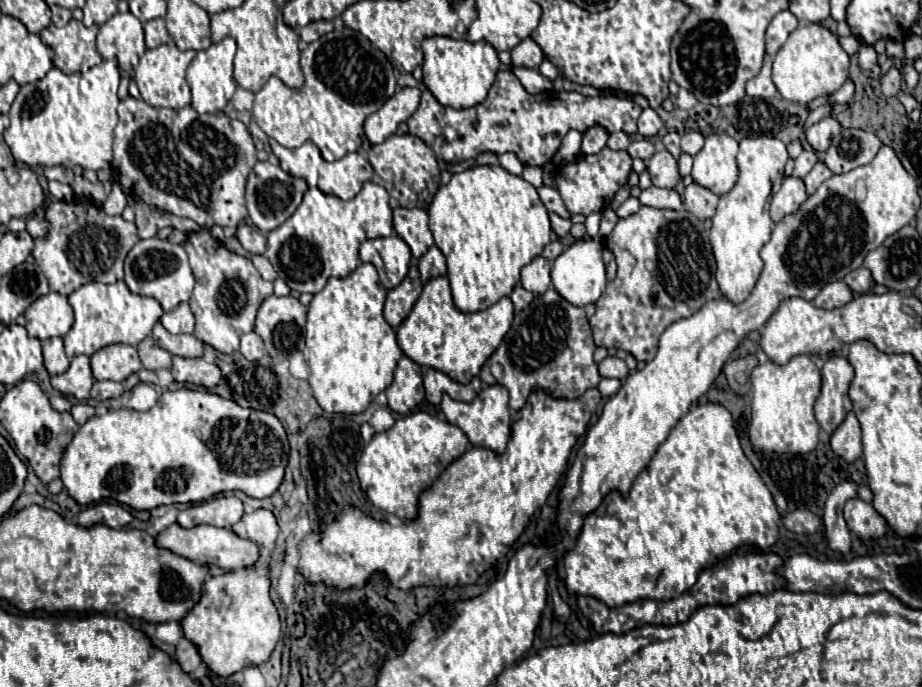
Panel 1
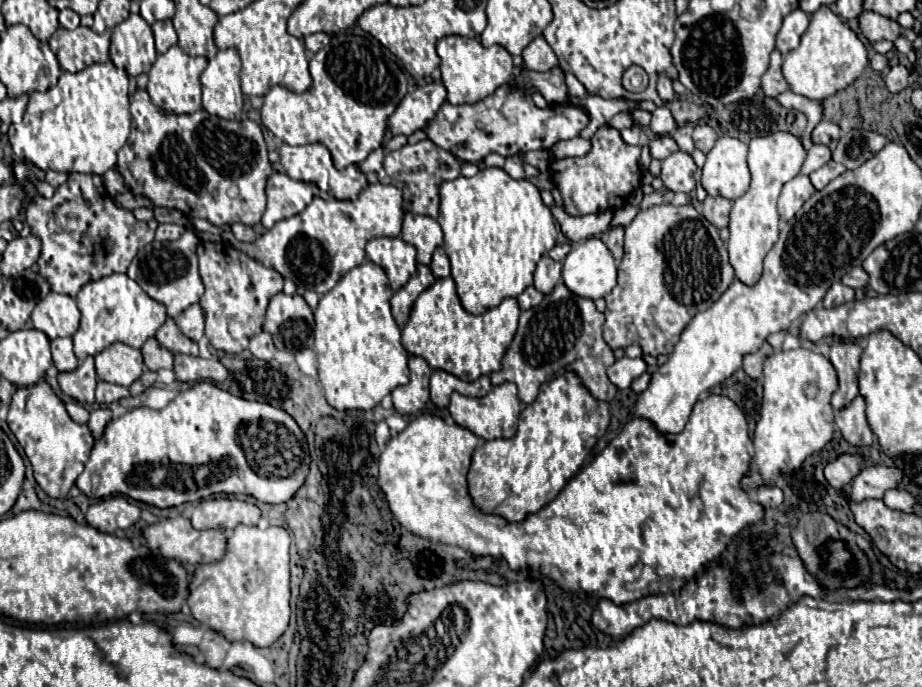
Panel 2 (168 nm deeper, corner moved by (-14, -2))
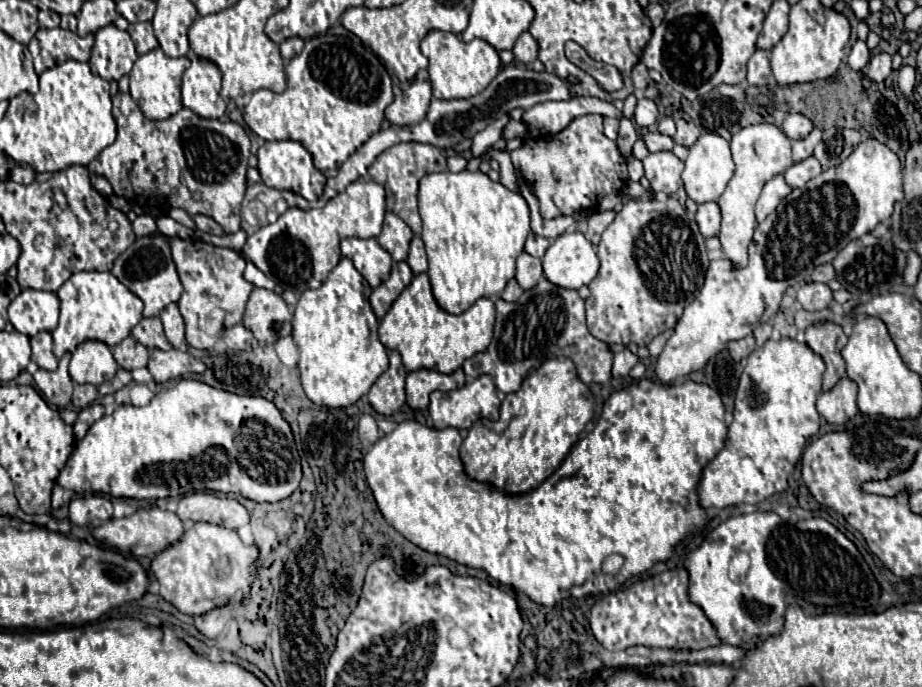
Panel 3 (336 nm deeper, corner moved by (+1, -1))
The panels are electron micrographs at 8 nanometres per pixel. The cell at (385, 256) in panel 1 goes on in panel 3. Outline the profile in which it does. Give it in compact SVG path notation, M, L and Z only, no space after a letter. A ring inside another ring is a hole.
M343 239L341 241L343 257L349 257L355 269L367 279L367 283L375 289L385 279L389 279L391 271L391 255L377 243L377 239Z

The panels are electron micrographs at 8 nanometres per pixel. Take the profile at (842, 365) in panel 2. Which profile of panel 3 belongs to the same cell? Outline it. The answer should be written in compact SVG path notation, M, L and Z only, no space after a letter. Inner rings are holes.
M819 323L805 331L807 345L823 357L827 369L823 373L823 391L831 391L839 379L845 377L845 361L841 357L841 347L847 343L847 335L841 327L833 323Z

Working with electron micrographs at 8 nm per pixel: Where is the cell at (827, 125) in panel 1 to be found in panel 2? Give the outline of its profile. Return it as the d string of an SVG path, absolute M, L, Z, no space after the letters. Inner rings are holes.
M820 120L816 128L812 130L812 142L814 144L830 144L840 138L840 128L828 120Z

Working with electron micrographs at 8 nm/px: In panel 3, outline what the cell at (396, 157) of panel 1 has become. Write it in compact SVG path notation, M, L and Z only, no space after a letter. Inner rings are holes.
M399 143L389 149L385 149L375 163L369 167L369 175L375 183L383 185L387 191L389 207L395 215L399 215L413 231L415 235L421 235L421 217L417 213L417 185L419 179L427 173L435 171L447 171L447 161L441 149L429 147L427 143Z

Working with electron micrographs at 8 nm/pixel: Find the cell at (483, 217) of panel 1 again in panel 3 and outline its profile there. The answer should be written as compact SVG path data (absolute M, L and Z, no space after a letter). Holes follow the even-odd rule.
M481 171L461 173L429 173L419 183L419 215L423 219L421 239L425 243L429 259L429 279L435 301L449 313L459 315L467 311L481 297L495 297L505 289L505 283L515 277L517 257L523 253L525 239L531 233L527 201L503 187L499 181L491 181Z

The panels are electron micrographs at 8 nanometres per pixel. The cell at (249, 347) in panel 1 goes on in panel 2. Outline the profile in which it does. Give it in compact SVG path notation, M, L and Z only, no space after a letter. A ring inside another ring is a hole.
M260 332L260 334L256 334L256 336L250 338L248 350L256 358L260 358L260 360L272 360L274 358L274 352L276 352L276 346L272 342L272 336L268 336L266 332Z

